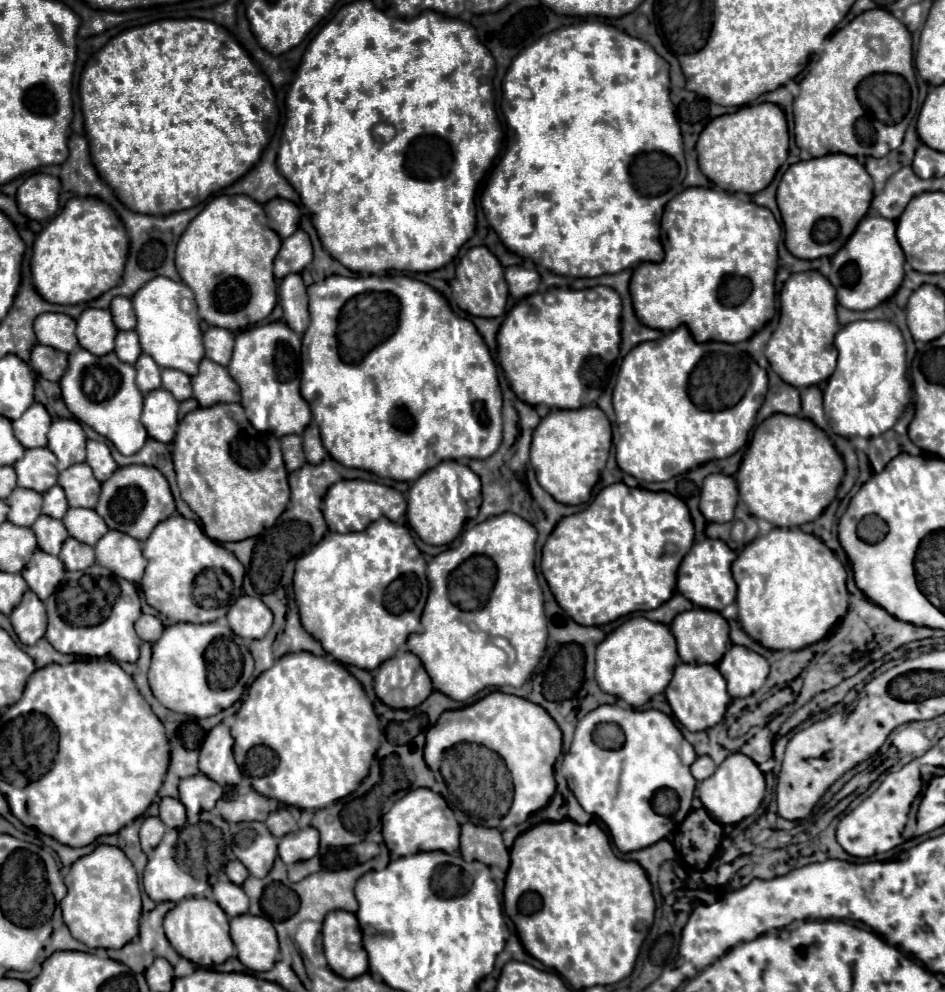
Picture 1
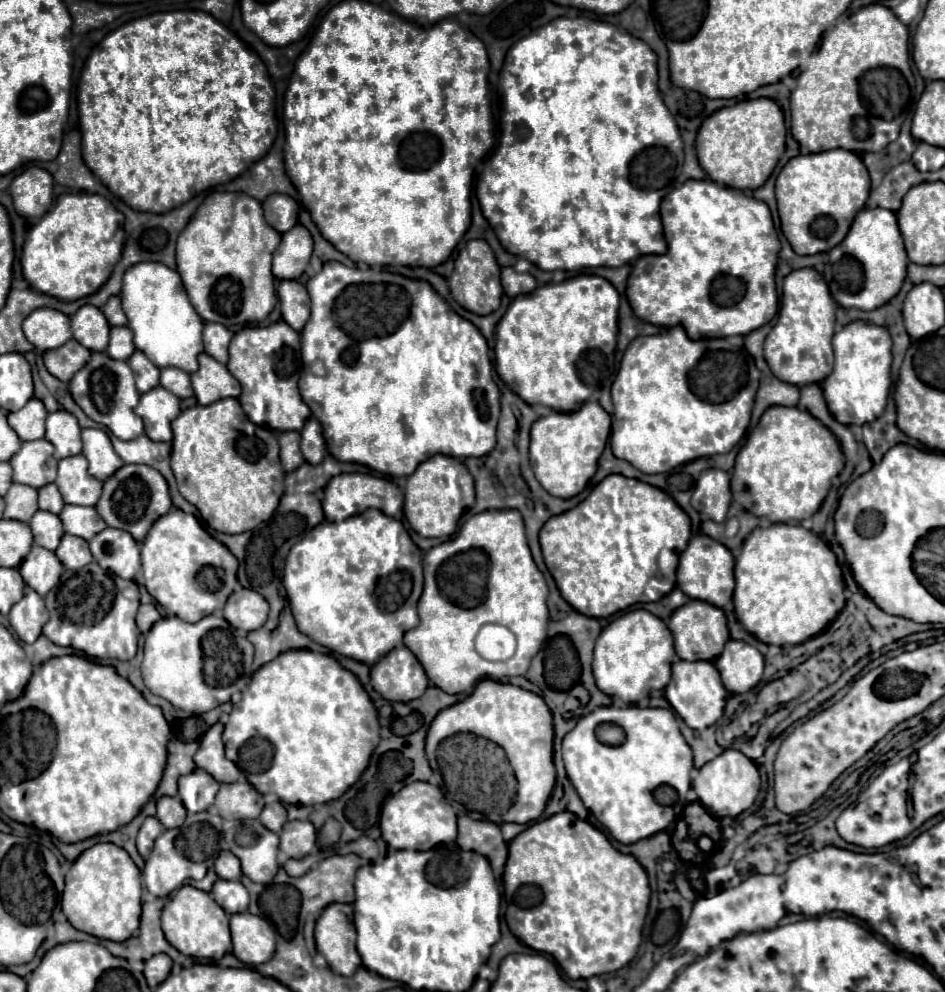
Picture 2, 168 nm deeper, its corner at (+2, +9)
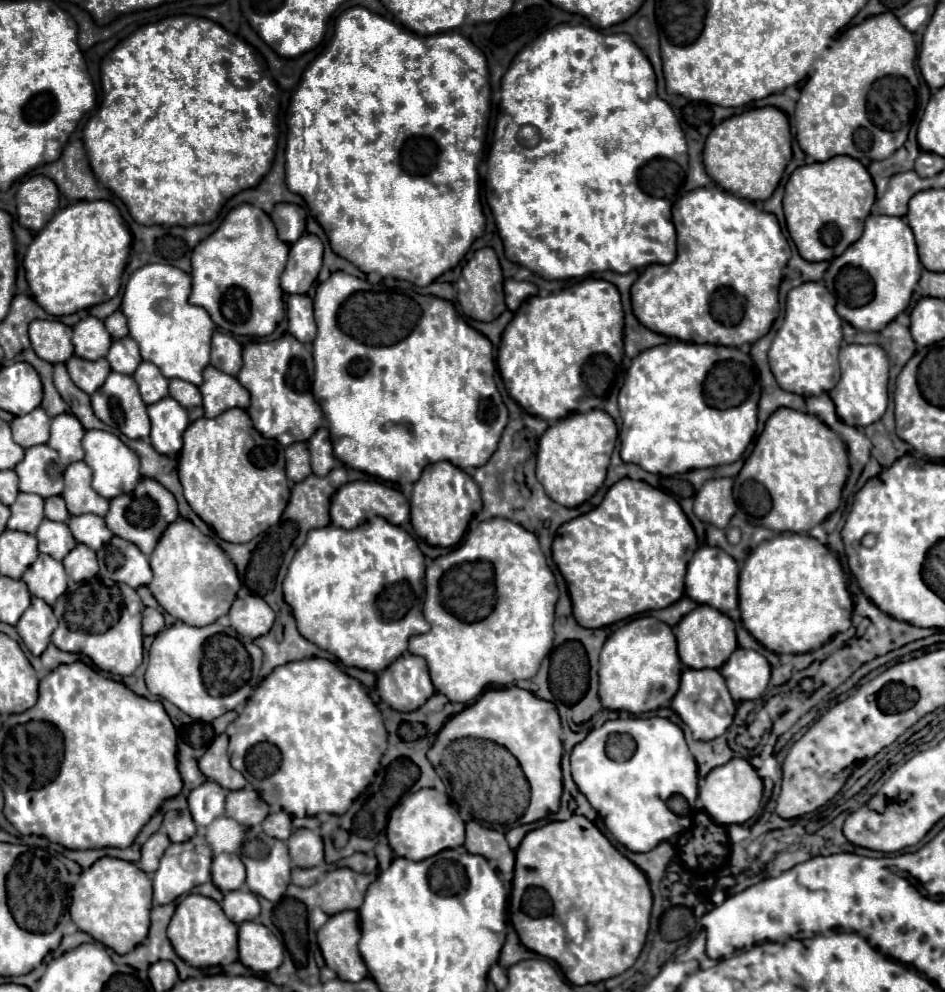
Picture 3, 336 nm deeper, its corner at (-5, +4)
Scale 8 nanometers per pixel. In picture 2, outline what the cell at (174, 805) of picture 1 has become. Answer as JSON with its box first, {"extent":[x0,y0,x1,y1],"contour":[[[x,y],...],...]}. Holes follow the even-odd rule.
{"extent":[156,797,186,829],"contour":[[[160,797],[156,817],[166,829],[180,827],[186,819],[186,809],[182,807],[182,801],[178,797]]]}

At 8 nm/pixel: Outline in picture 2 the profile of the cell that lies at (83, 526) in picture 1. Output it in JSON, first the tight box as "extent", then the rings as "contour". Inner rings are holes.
{"extent":[60,505,106,541],"contour":[[[64,505],[60,519],[64,523],[64,531],[70,535],[78,535],[90,541],[96,533],[106,529],[104,519],[98,515],[94,507],[78,507],[78,505]]]}

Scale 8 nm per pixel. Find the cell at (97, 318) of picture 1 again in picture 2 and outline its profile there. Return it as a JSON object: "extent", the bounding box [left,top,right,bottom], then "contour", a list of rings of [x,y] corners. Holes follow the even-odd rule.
{"extent":[72,305,110,351],"contour":[[[82,305],[72,317],[72,333],[90,351],[104,351],[108,345],[110,323],[94,305]]]}

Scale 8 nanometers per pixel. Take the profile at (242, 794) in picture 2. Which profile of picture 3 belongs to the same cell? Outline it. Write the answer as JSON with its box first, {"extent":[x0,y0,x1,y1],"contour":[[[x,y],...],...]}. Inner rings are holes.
{"extent":[225,784,271,826],"contour":[[[249,784],[241,790],[227,794],[225,816],[237,820],[243,826],[261,824],[269,812],[271,808],[259,798],[259,794]]]}

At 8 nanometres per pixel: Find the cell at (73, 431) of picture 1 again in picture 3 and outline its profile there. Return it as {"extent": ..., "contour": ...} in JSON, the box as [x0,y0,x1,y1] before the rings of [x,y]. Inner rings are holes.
{"extent":[47,414,85,464],"contour":[[[59,414],[51,422],[51,438],[47,444],[59,452],[63,464],[73,464],[83,460],[83,434],[85,428],[73,414]]]}

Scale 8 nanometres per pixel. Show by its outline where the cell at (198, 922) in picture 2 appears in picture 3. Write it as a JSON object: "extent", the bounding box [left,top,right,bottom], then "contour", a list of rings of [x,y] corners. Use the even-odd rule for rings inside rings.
{"extent":[167,894,237,968],"contour":[[[189,894],[185,896],[167,928],[167,936],[179,954],[193,968],[209,968],[209,966],[227,966],[237,962],[237,926],[225,916],[221,906],[205,896]]]}

